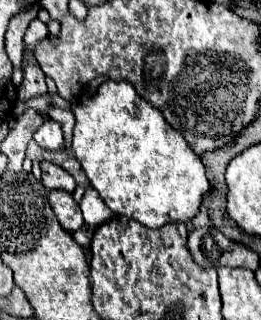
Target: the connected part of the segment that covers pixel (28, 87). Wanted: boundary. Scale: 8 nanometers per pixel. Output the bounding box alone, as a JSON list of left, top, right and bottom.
[17,66,47,102]

